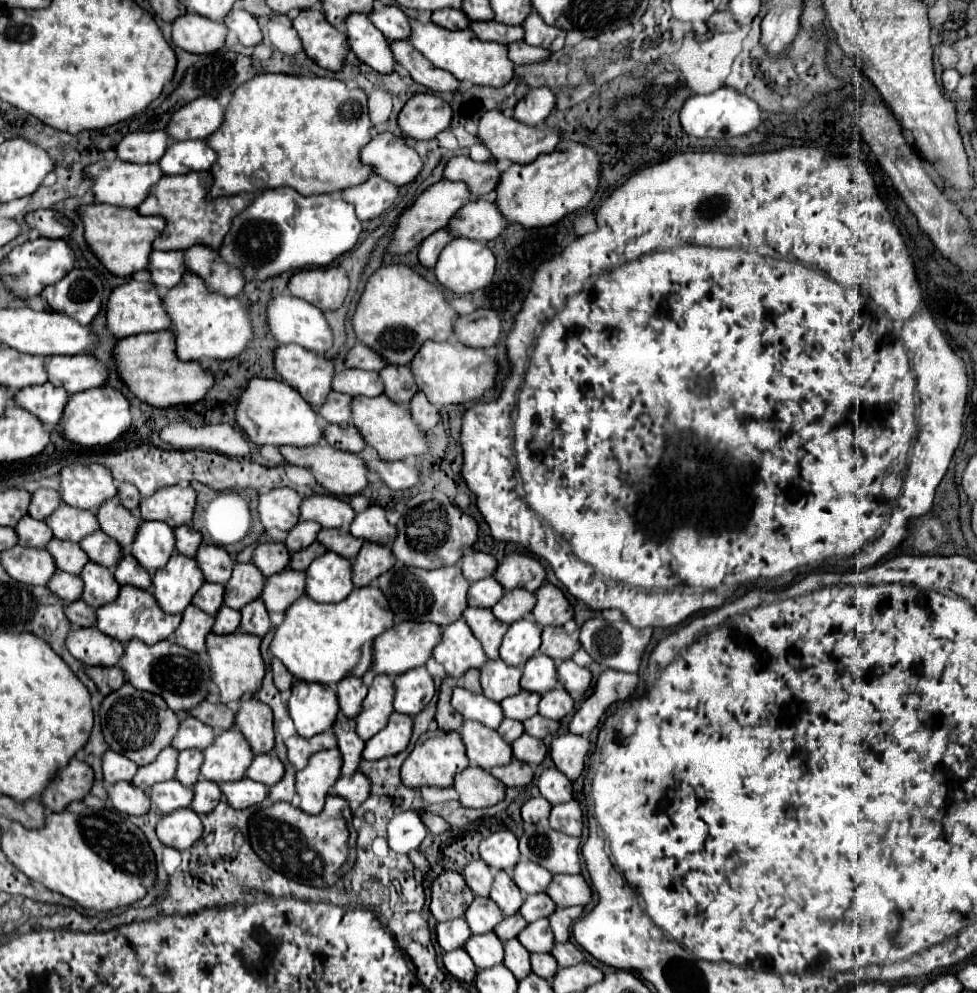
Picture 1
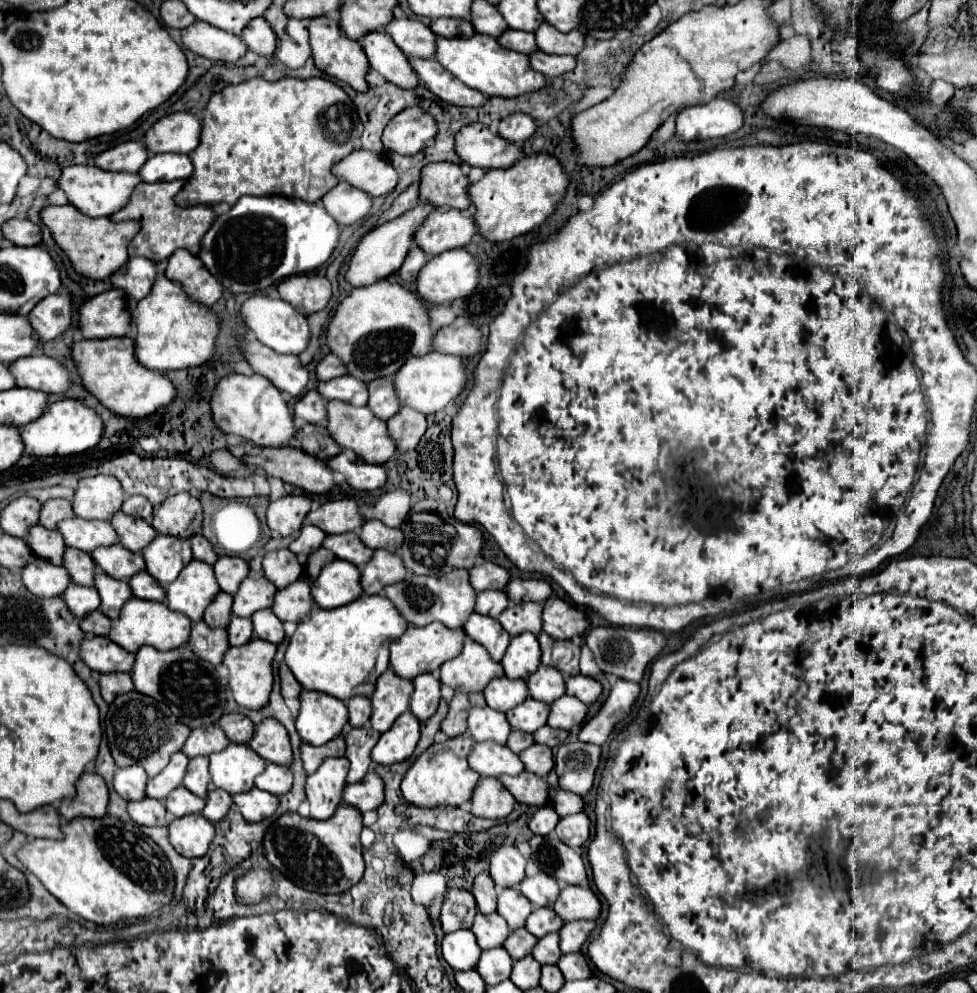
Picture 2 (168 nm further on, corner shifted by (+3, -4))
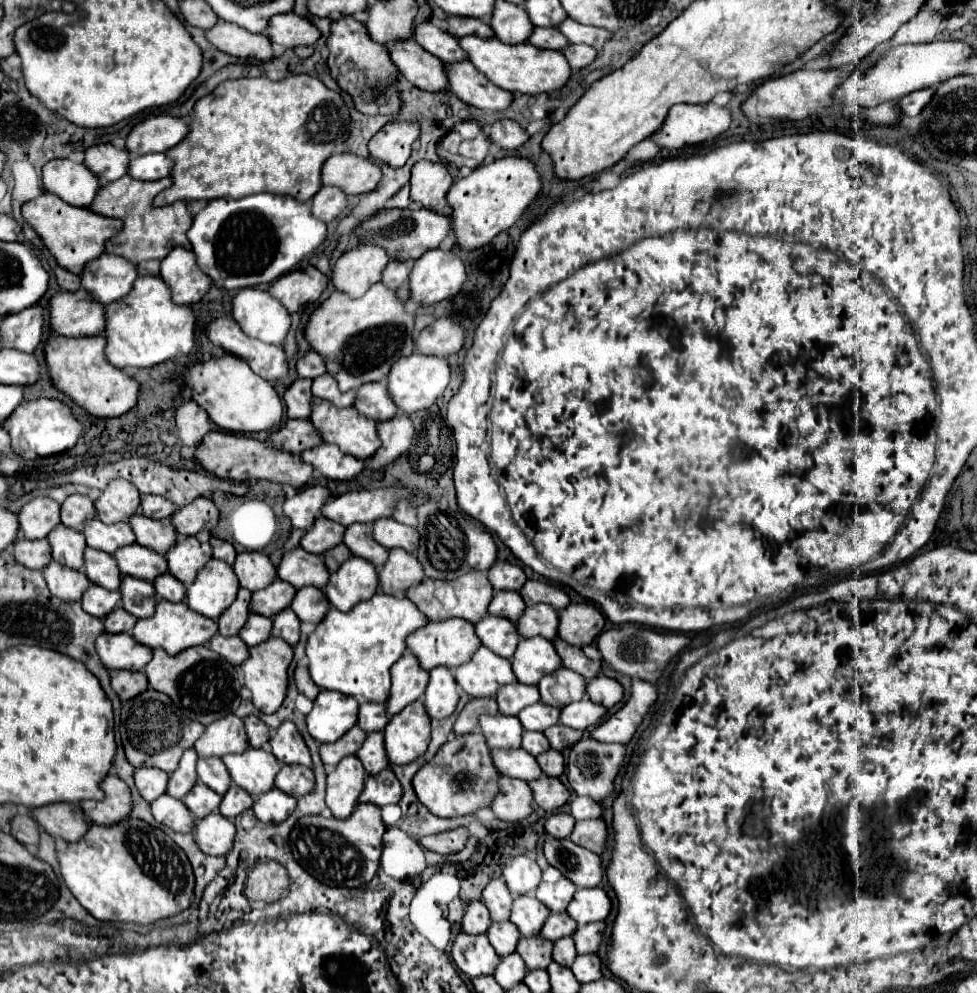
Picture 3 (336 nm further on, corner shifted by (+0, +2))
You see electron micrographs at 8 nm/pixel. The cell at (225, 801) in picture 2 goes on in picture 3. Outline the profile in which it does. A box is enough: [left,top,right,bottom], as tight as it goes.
[219,784,255,820]

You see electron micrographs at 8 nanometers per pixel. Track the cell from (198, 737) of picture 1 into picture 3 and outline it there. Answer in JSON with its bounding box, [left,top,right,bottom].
[195,714,249,758]

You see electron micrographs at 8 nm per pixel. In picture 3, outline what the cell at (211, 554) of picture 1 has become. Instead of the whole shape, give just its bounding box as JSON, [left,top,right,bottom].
[233,552,277,592]

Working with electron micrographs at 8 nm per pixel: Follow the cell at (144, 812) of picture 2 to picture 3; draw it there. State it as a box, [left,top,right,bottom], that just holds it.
[151,794,195,834]

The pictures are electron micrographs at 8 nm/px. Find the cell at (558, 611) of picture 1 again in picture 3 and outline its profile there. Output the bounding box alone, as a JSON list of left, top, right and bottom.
[559,604,605,648]

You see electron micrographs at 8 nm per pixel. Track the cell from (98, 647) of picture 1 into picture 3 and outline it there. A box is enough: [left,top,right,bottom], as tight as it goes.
[95,634,151,670]

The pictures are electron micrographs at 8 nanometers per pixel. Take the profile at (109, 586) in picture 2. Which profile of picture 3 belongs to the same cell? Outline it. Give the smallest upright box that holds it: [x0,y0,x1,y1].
[121,576,157,618]

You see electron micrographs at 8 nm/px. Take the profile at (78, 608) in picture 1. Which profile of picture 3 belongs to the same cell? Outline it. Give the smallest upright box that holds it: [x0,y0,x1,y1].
[103,608,137,634]

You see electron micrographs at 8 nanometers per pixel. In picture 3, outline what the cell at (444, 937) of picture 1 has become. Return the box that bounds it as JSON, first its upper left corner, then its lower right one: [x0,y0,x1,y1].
[453,932,501,976]

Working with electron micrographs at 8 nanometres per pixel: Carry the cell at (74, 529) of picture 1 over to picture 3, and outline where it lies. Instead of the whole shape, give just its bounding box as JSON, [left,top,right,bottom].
[83,520,135,554]

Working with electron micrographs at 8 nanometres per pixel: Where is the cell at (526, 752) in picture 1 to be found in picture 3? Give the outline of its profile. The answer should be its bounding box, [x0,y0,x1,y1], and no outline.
[537,750,565,778]

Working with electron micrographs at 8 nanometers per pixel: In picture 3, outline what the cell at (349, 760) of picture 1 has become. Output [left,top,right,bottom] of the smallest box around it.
[357,732,389,774]

